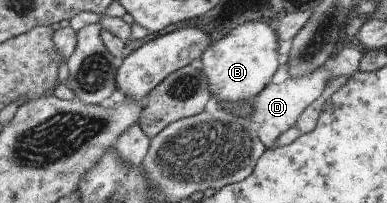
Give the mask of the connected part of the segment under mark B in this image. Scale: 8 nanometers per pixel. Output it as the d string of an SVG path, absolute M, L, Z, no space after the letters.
M262 20L246 22L204 51L200 70L206 74L210 96L216 98L218 104L251 100L269 85L278 68L279 42L274 25L275 23L268 25Z

